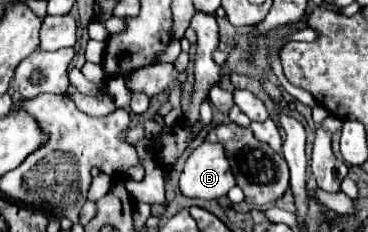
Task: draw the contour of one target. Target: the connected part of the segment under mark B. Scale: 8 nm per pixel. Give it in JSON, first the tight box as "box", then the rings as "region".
{"box":[179,144,235,200],"region":[[[221,144],[197,146],[179,174],[179,190],[187,198],[221,200],[233,186],[235,178]]]}

